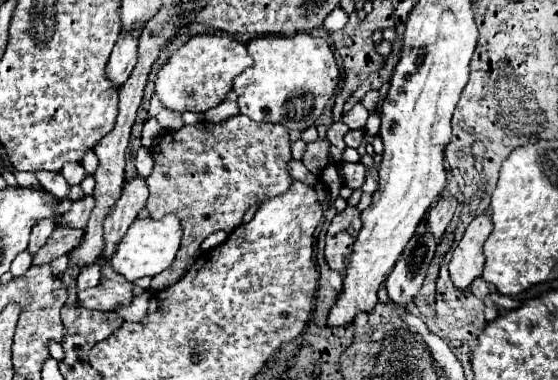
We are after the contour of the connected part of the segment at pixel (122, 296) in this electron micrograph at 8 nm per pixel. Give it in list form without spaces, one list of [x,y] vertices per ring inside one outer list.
[[[101,257],[101,279],[99,285],[93,289],[83,289],[79,291],[79,301],[87,309],[97,309],[97,311],[113,311],[117,305],[129,303],[133,297],[133,283],[125,281],[125,277],[117,275],[109,261]]]

